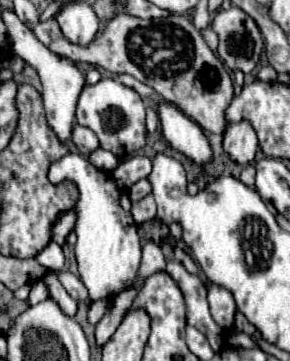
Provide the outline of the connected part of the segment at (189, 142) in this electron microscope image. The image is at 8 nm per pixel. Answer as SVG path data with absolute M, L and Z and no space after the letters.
M160 101L156 105L156 113L162 127L162 135L174 151L186 155L186 159L196 165L212 163L212 147L196 121L192 121L174 103L168 101Z

